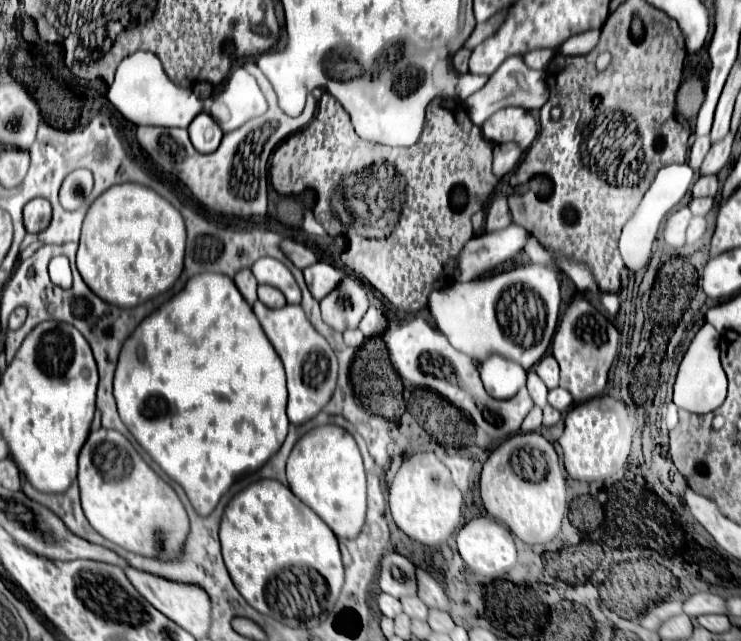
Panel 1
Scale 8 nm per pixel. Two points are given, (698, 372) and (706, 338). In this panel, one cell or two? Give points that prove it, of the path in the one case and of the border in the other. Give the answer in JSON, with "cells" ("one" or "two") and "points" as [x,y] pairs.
{"cells":"one","points":[[705,355]]}

